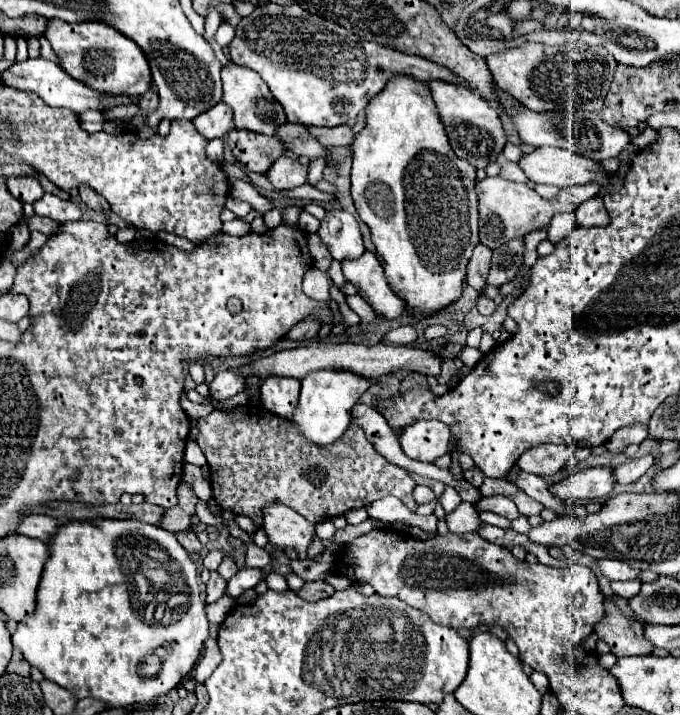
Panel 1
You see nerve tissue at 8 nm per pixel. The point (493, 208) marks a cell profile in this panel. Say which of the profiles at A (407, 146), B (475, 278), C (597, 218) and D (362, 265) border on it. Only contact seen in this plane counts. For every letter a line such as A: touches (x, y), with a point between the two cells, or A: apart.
A: touches (477, 211)
B: touches (486, 246)
C: touches (584, 200)
D: apart

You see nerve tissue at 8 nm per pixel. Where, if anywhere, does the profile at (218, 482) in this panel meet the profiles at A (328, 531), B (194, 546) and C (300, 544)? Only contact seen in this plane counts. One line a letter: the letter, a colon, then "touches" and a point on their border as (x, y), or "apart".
A: touches (323, 520)
B: apart
C: touches (287, 506)

